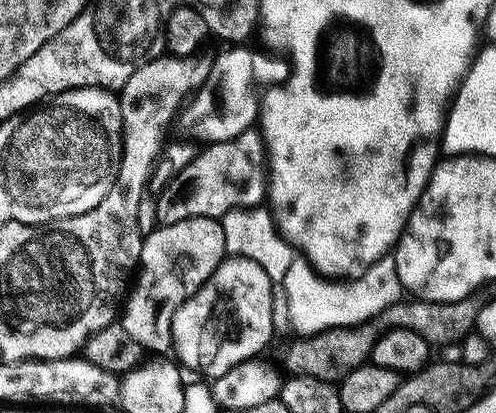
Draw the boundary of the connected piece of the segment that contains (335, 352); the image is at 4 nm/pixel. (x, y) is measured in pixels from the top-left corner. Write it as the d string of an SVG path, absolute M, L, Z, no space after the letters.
M473 295L465 297L462 301L402 299L395 305L388 305L378 317L373 318L371 321L365 321L361 325L344 325L341 329L328 329L310 337L298 336L296 338L297 341L291 342L285 349L286 370L284 372L295 377L314 377L315 379L339 383L348 373L355 371L355 367L366 364L372 358L373 345L386 329L410 329L419 335L423 335L423 339L428 341L430 346L433 347L437 347L437 345L449 345L452 341L461 341L468 333L472 334L474 332L479 308L479 301L476 301L477 299Z

